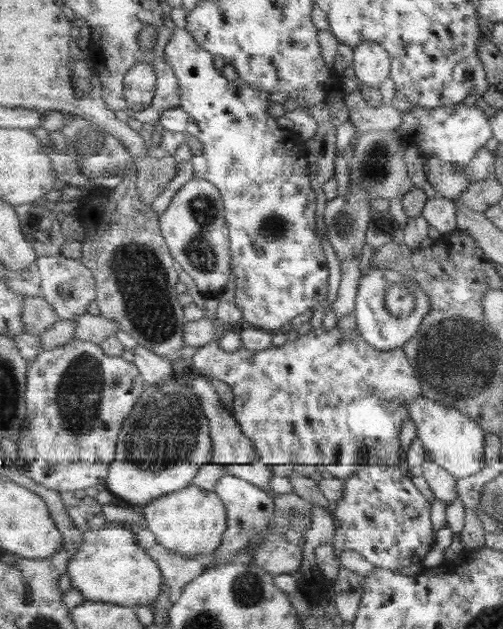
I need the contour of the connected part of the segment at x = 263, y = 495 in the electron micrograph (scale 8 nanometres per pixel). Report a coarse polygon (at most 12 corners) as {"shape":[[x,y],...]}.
{"shape":[[229,473],[213,490],[228,511],[215,552],[230,564],[268,531],[275,498]]}

